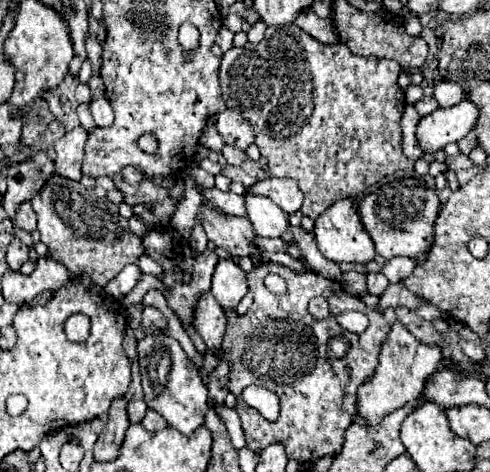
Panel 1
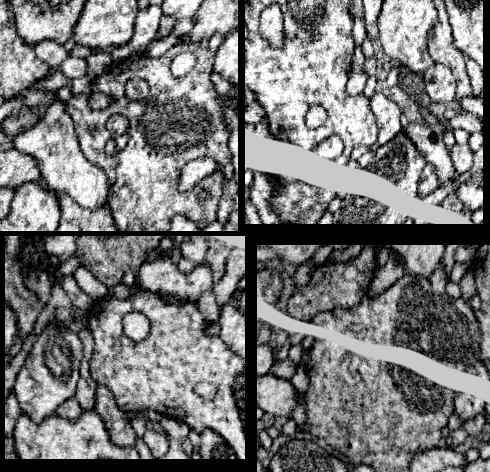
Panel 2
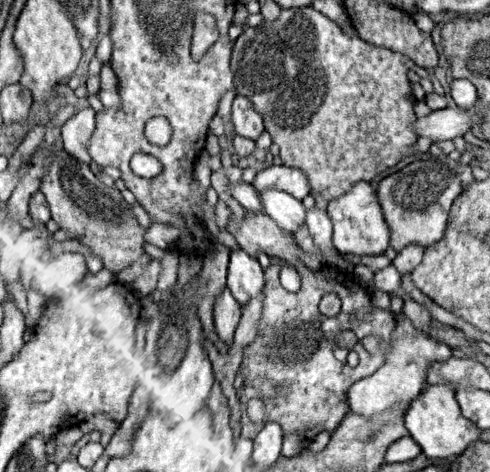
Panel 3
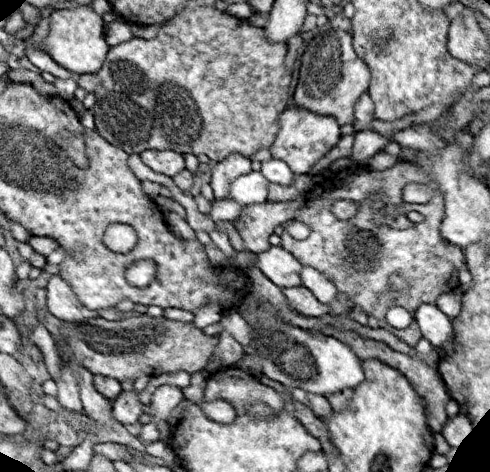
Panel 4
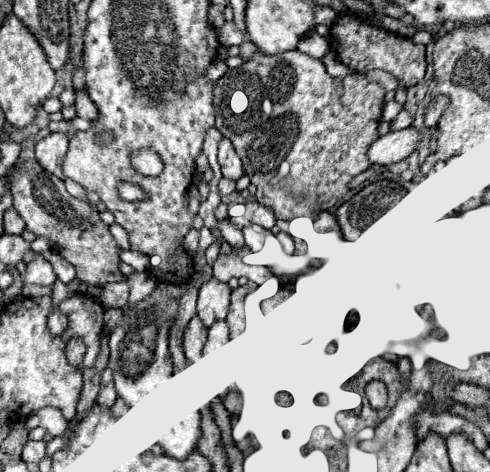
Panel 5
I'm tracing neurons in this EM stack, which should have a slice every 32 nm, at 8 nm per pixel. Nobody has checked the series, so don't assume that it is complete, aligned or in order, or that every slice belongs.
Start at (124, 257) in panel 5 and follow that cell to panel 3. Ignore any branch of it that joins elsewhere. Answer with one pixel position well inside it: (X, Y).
(161, 236)

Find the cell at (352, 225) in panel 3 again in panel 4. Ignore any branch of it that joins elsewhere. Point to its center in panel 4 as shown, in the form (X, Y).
(302, 140)

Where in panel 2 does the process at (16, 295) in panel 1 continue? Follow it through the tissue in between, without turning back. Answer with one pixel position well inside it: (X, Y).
(162, 278)

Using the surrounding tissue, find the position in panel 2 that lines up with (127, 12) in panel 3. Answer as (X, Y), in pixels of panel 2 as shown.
(339, 0)

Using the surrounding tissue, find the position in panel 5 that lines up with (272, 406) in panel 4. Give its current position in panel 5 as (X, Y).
(84, 359)

